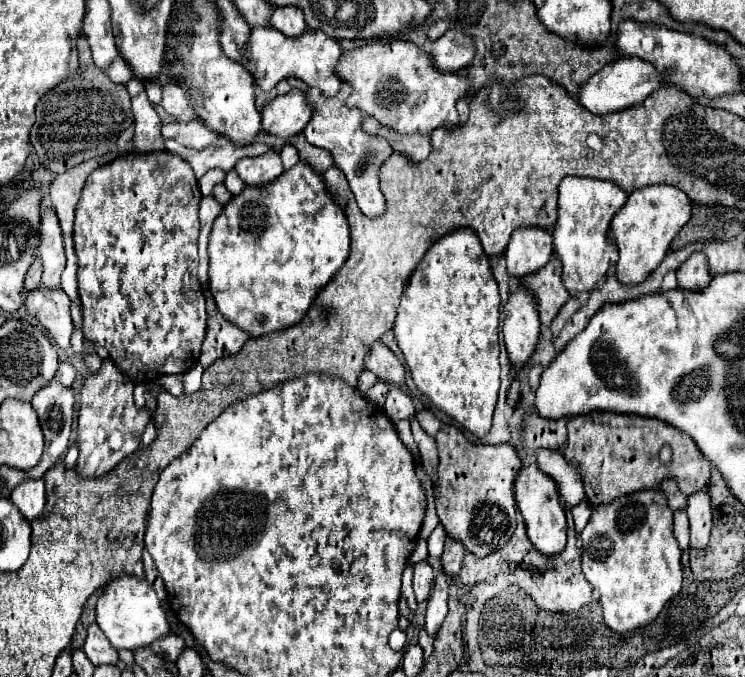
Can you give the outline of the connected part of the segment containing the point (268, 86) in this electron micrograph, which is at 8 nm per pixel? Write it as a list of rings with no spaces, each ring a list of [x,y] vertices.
[[[254,26],[240,54],[246,60],[244,68],[252,74],[254,82],[264,92],[270,92],[280,80],[286,80],[286,78],[300,78],[310,88],[316,86],[324,96],[336,96],[342,84],[340,78],[334,76],[334,66],[342,54],[342,48],[336,40],[332,40],[320,30],[306,30],[296,38],[288,38],[272,26]]]

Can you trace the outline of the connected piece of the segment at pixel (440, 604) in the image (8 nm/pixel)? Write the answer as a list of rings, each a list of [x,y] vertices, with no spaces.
[[[438,572],[432,596],[428,600],[428,610],[426,610],[426,632],[428,632],[428,636],[436,636],[436,632],[440,630],[440,626],[442,626],[446,614],[448,614],[446,600],[448,600],[446,574]]]

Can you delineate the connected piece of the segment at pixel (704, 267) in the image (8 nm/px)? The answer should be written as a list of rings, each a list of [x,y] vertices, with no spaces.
[[[702,252],[692,254],[686,262],[680,264],[676,270],[678,276],[678,288],[688,290],[688,292],[700,292],[710,284],[710,274],[708,274],[708,262]]]

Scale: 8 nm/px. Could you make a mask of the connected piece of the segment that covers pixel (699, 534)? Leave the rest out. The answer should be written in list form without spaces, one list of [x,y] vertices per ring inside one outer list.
[[[706,490],[688,496],[688,518],[690,518],[690,548],[706,548],[712,528],[712,506]]]

